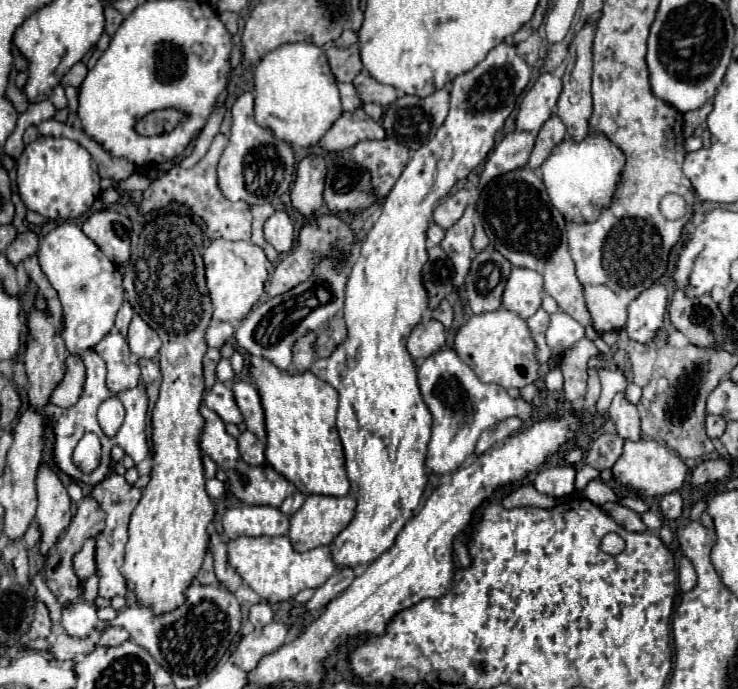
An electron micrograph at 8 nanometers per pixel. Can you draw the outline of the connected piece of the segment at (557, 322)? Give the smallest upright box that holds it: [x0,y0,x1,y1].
[546,311,586,355]

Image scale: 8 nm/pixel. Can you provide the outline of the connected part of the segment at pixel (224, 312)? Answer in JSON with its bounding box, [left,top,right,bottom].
[202,239,268,321]

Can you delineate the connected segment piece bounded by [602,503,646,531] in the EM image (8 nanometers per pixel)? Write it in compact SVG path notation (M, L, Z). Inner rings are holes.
M606 503L602 509L604 509L618 525L622 525L624 529L628 529L628 531L646 531L640 515L634 513L634 511L630 511L628 507L622 507L622 505L618 505L618 503Z

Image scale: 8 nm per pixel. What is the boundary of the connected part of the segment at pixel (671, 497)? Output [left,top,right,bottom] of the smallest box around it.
[660,493,682,519]

